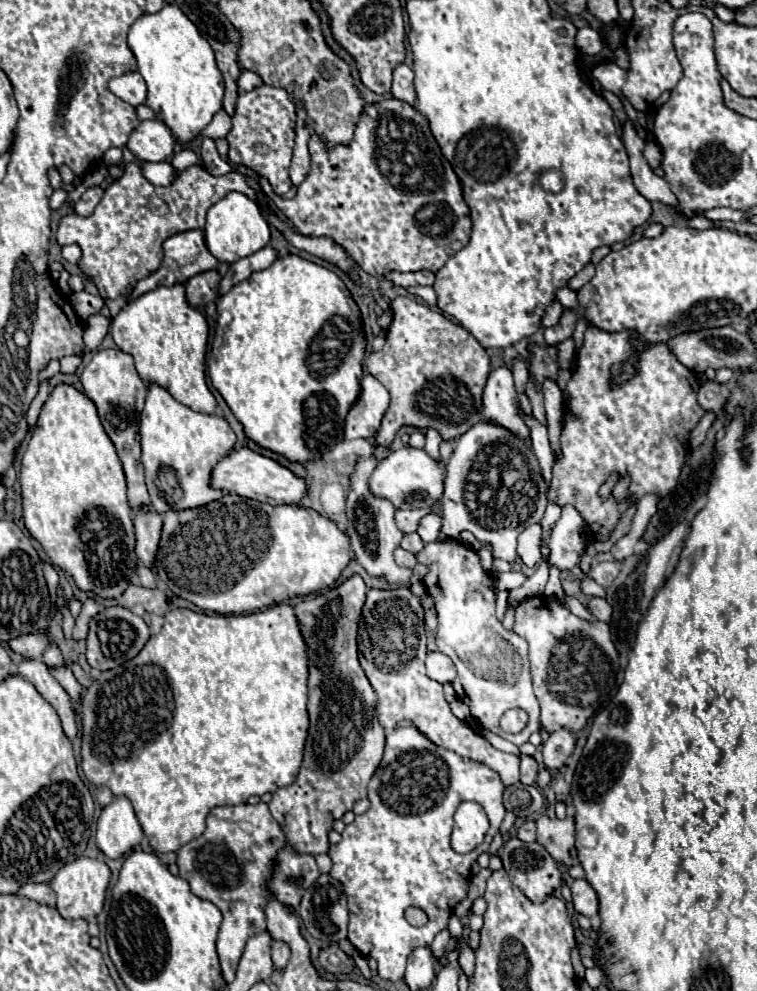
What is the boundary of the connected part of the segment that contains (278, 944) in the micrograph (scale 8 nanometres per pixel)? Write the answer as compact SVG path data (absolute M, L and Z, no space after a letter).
M273 941L271 949L273 949L273 965L275 965L275 969L285 969L285 965L289 963L289 957L291 957L289 945L285 941Z

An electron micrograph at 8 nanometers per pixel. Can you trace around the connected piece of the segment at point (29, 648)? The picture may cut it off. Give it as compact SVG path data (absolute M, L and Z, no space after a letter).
M29 633L29 635L19 635L17 639L11 639L9 645L25 659L41 659L47 639L43 633Z

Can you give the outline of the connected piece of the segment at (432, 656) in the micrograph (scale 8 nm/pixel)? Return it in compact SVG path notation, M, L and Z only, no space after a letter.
M441 651L429 653L425 665L427 665L427 675L439 683L451 683L457 675L453 661L447 655L443 655Z

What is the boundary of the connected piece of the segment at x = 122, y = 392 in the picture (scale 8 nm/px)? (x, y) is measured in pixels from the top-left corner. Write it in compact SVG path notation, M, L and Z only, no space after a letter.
M105 349L93 355L93 359L85 365L81 373L81 383L83 383L83 393L95 403L101 425L109 439L113 441L117 455L123 463L123 471L127 477L127 497L131 507L141 507L149 505L149 493L143 481L143 467L141 467L141 447L139 447L139 415L143 411L143 401L147 395L147 387L143 379L139 377L133 357L123 353L121 349Z

